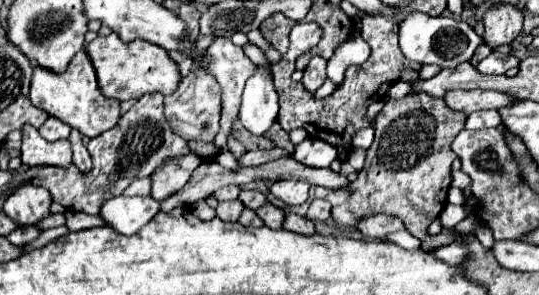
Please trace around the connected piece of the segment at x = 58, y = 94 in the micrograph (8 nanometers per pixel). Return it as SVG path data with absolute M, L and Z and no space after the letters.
M79 51L73 57L69 69L61 75L35 67L33 81L31 81L31 103L35 107L43 109L45 113L49 113L51 117L61 119L63 123L77 129L81 135L85 135L89 139L115 127L115 123L119 121L119 101L101 95L101 91L97 87L95 69L85 51Z

